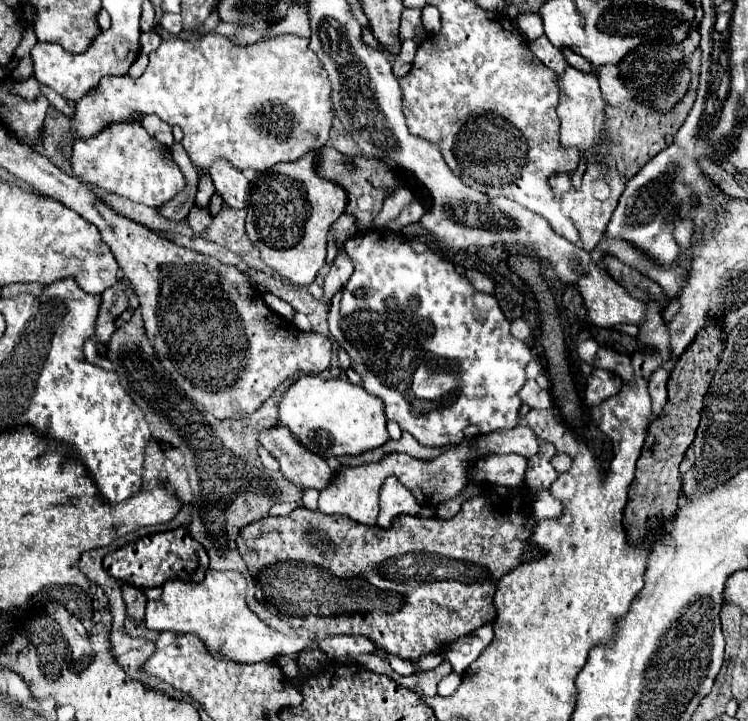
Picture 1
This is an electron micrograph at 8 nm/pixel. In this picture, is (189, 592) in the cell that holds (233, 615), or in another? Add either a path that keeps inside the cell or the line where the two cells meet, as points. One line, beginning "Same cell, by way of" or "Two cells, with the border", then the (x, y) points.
Same cell, by way of (214, 606)

